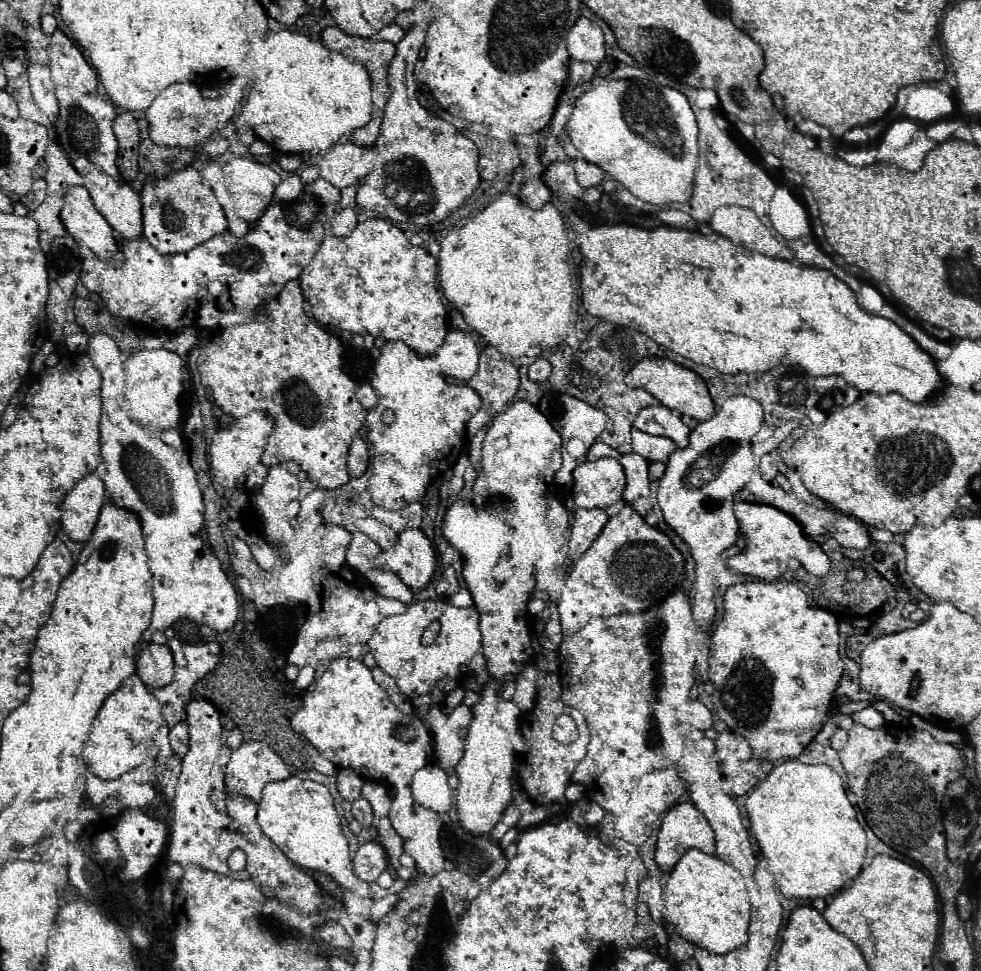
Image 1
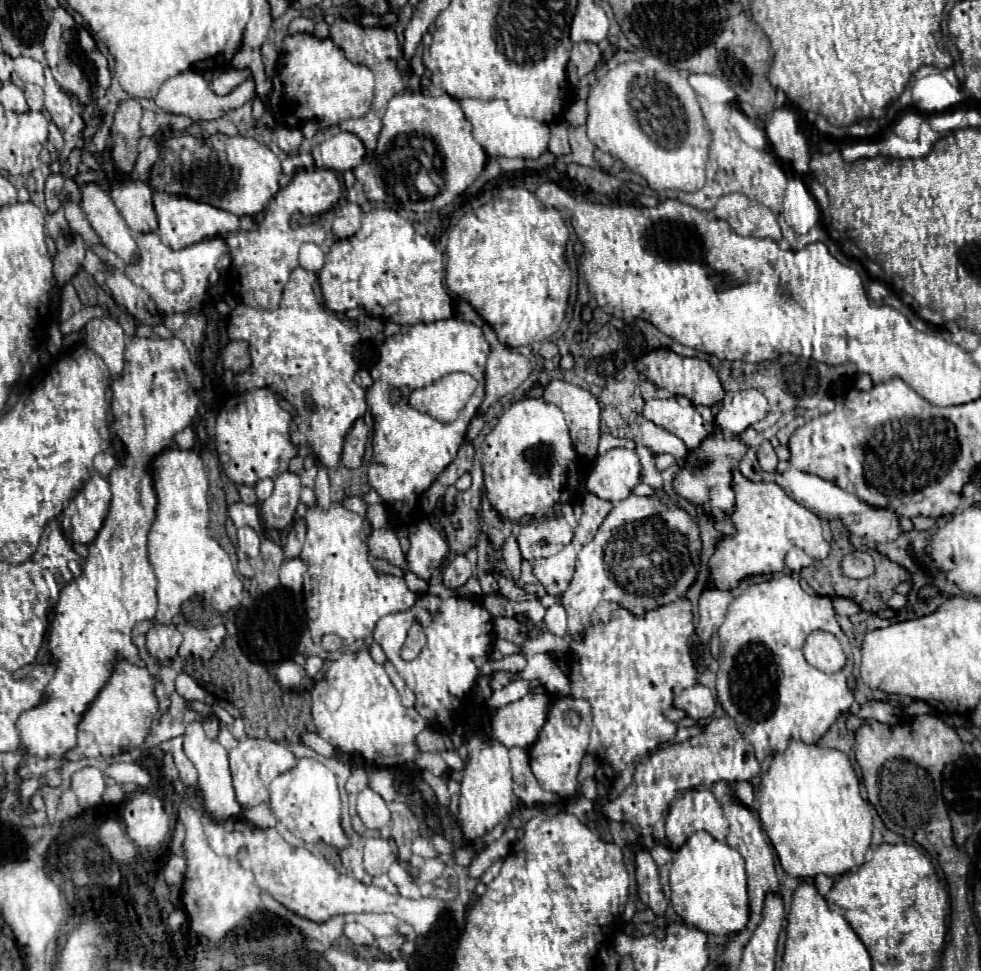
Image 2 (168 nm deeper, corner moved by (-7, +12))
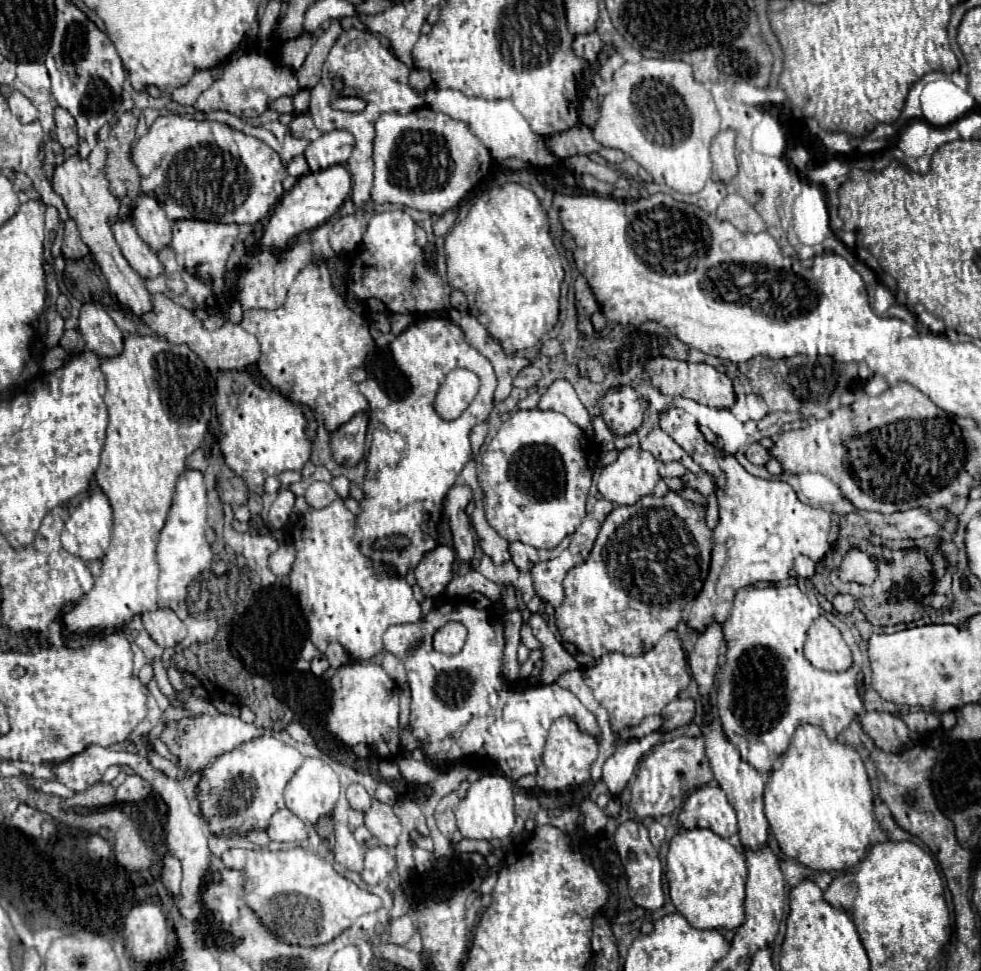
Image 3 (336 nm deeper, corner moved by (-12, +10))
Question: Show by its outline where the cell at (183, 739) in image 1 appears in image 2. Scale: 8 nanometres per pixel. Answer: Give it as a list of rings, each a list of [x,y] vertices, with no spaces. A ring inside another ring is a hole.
[[[199,721],[189,723],[183,737],[185,737],[185,741],[183,741],[185,755],[193,761],[193,765],[199,771],[199,791],[201,791],[203,805],[209,811],[209,815],[215,821],[225,821],[229,817],[237,817],[241,813],[241,805],[235,799],[235,789],[233,789],[233,781],[231,781],[231,771],[229,771],[227,749],[221,747],[217,741],[207,739]]]

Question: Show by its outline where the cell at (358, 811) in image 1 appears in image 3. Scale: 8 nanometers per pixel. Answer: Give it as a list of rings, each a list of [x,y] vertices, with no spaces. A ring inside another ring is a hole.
[[[374,801],[370,811],[364,817],[368,829],[374,833],[376,839],[380,839],[386,847],[396,847],[398,843],[398,833],[400,829],[396,827],[396,819],[394,819],[394,811],[390,805],[384,805],[380,801]]]

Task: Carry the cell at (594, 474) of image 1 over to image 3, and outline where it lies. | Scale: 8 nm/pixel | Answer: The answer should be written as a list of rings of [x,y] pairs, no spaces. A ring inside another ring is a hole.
[[[628,447],[624,451],[620,451],[618,459],[612,465],[602,469],[600,479],[598,479],[598,491],[602,493],[604,499],[608,499],[608,501],[612,501],[616,505],[632,505],[640,497],[650,495],[658,481],[660,481],[658,459],[652,453],[648,453],[648,451],[640,449],[640,447]]]

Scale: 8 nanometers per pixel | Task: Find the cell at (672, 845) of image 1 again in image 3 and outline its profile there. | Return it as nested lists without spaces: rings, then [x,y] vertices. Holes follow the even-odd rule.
[[[700,787],[684,801],[678,821],[684,829],[708,827],[716,835],[730,839],[738,833],[736,811],[720,787]]]

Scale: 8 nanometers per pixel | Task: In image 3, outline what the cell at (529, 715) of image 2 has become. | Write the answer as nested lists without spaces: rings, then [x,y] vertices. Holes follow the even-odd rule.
[[[466,603],[438,605],[420,623],[392,625],[384,633],[384,649],[400,657],[408,673],[412,691],[410,727],[412,735],[420,741],[420,751],[424,753],[428,767],[438,769],[446,761],[480,755],[500,763],[502,773],[512,781],[534,775],[542,759],[548,729],[552,721],[562,715],[568,715],[584,733],[598,739],[600,727],[596,715],[558,683],[536,685],[526,691],[506,689],[500,671],[504,645],[500,617],[490,609],[476,609]],[[448,621],[460,621],[468,629],[466,645],[456,655],[444,655],[432,647],[432,635]]]

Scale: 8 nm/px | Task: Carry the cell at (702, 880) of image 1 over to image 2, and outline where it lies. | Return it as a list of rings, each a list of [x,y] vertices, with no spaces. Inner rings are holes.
[[[697,831],[675,853],[671,863],[671,905],[677,915],[703,933],[733,935],[747,927],[749,897],[743,857],[727,843],[715,841],[709,833]]]

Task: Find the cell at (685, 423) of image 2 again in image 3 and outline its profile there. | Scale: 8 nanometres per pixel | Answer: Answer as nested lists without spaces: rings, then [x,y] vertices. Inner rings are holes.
[[[668,409],[660,417],[660,427],[718,483],[720,521],[714,529],[714,549],[708,579],[700,595],[696,597],[688,627],[702,633],[708,623],[724,623],[732,609],[732,599],[738,589],[758,581],[784,581],[792,571],[792,563],[798,555],[806,555],[812,561],[820,561],[828,549],[830,513],[820,507],[810,507],[798,501],[794,489],[780,479],[760,479],[750,475],[734,455],[720,453],[710,445],[692,415],[682,409]]]

